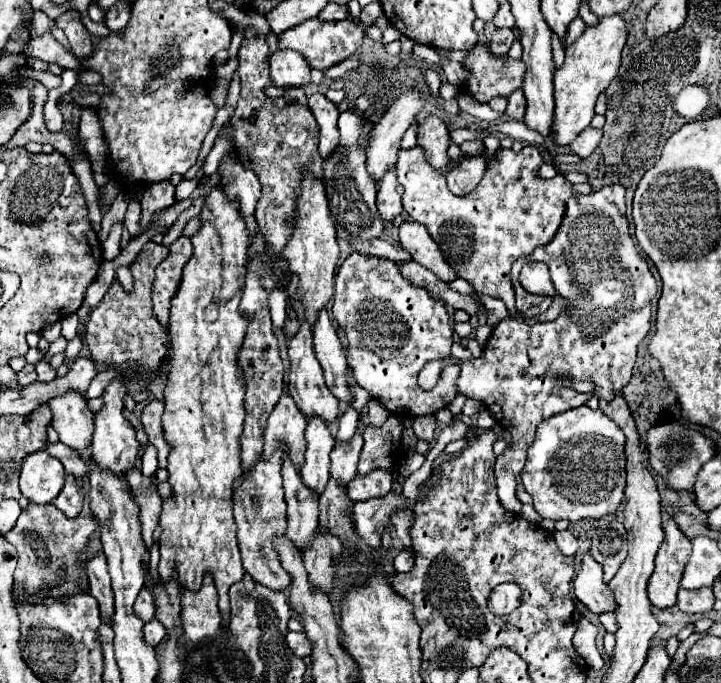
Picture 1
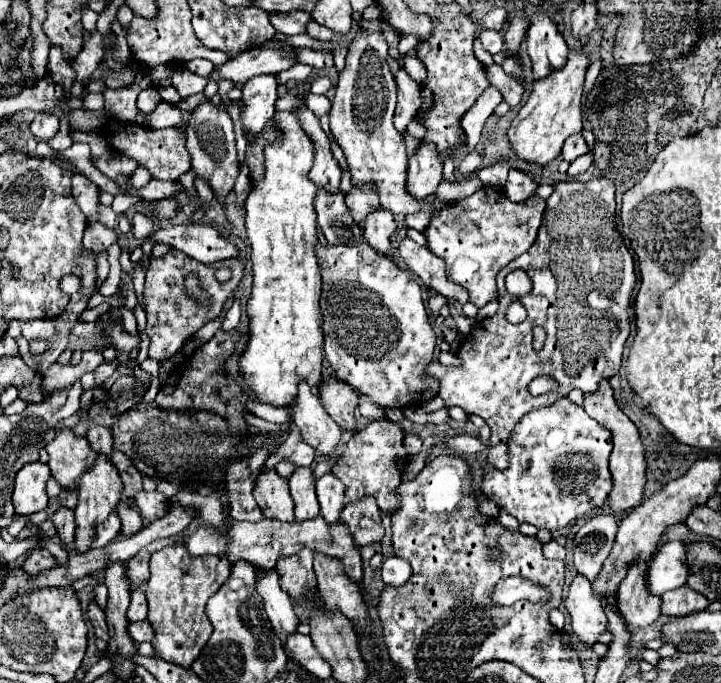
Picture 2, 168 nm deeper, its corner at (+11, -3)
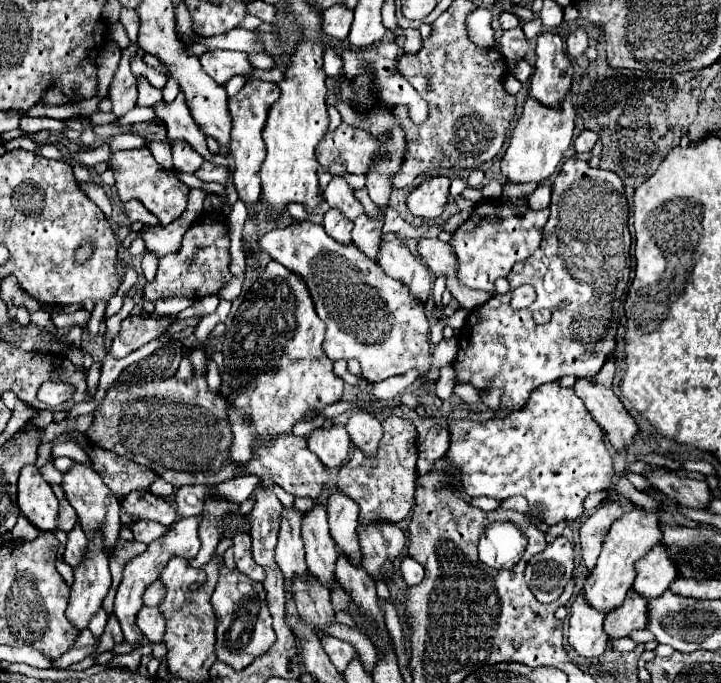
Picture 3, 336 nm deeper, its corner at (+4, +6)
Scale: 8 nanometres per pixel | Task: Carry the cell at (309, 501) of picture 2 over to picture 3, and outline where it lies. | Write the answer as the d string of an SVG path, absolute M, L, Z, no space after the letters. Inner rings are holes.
M315 505L313 511L303 517L301 535L305 541L309 571L323 587L331 591L335 587L335 563L339 553L335 541L331 541L329 535L327 511L321 505Z

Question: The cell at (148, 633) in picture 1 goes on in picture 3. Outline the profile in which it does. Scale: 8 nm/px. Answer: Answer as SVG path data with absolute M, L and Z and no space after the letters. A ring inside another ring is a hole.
M143 607L137 615L137 625L151 643L161 643L165 633L165 617L157 607Z

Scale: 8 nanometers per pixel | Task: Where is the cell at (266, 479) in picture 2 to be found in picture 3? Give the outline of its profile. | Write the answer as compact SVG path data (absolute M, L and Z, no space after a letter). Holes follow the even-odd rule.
M293 507L283 509L281 515L281 531L275 549L275 563L279 565L285 583L293 581L295 577L307 577L305 549L301 539L301 513L297 513Z

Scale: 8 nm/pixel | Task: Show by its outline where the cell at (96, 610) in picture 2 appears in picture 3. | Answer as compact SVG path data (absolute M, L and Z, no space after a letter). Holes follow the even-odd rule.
M111 615L109 621L107 621L107 627L105 627L105 633L101 635L101 641L99 641L99 647L97 647L97 653L95 655L101 655L105 651L111 651L121 641L123 641L123 631L119 627L117 617Z

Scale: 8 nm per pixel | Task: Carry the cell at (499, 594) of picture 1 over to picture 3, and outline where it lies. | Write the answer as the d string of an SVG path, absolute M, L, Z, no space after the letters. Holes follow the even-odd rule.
M555 537L555 541L547 543L545 551L528 562L525 581L541 603L551 603L563 593L573 577L573 569L573 545L565 537Z

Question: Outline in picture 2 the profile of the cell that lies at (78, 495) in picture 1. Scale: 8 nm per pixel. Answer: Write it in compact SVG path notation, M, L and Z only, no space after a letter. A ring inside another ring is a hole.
M60 506L52 518L50 518L58 530L58 536L62 538L62 544L68 546L72 540L74 540L74 530L76 530L76 524L74 524L74 510L70 508L64 508Z

